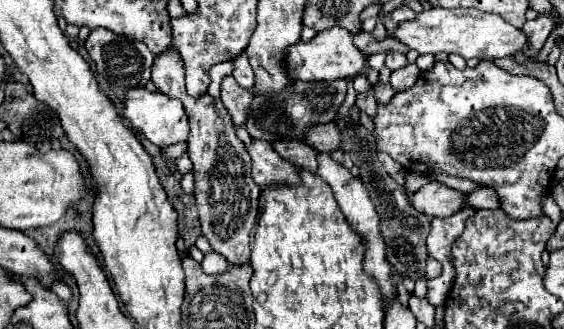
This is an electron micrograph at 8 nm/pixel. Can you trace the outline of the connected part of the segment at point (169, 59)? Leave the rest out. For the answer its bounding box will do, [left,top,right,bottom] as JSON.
[153,50,259,266]

